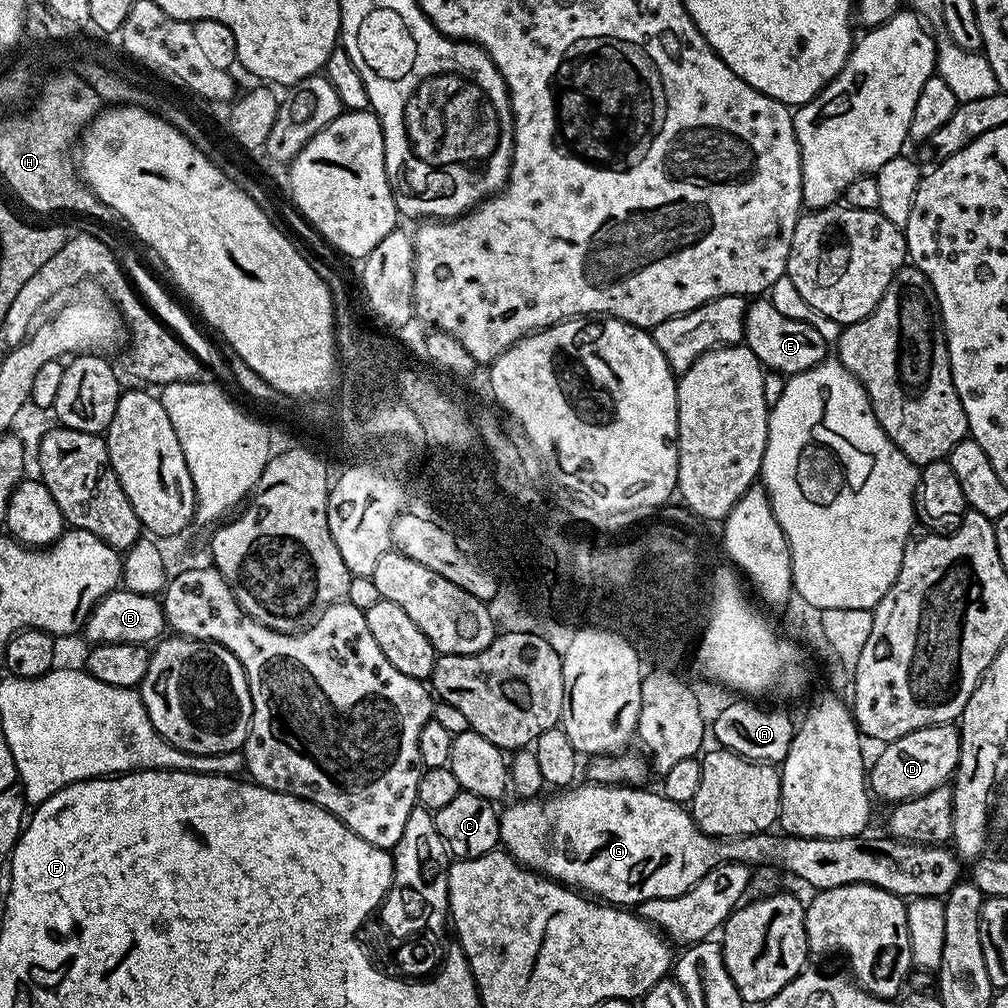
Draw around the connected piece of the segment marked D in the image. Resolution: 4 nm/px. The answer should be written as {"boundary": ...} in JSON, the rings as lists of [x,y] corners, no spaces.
{"boundary":[[[955,723],[931,724],[925,728],[914,730],[897,740],[887,741],[884,748],[876,756],[876,761],[870,764],[870,788],[887,802],[899,802],[902,800],[914,800],[916,797],[926,794],[930,790],[947,785],[953,772],[958,766],[958,754],[960,753],[960,730]]]}

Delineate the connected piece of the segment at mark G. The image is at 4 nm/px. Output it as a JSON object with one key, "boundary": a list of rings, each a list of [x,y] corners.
{"boundary":[[[584,782],[581,788],[569,787],[556,794],[553,800],[543,798],[517,799],[500,812],[500,844],[517,864],[540,873],[573,890],[591,894],[612,906],[639,906],[654,898],[674,898],[699,882],[710,870],[720,864],[773,864],[793,872],[805,880],[812,890],[869,884],[878,886],[901,898],[934,896],[943,898],[962,879],[961,857],[951,847],[938,844],[908,844],[893,840],[887,834],[852,837],[800,837],[785,834],[772,836],[771,831],[753,836],[708,836],[692,820],[687,807],[670,802],[659,791],[647,792],[644,786],[621,786]]]}

